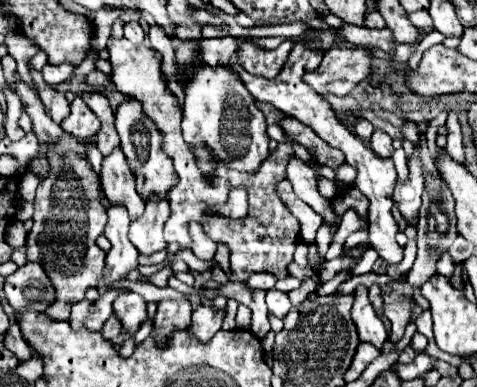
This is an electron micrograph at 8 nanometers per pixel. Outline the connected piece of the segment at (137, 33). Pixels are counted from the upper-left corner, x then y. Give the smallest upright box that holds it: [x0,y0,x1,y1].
[125,22,145,44]

